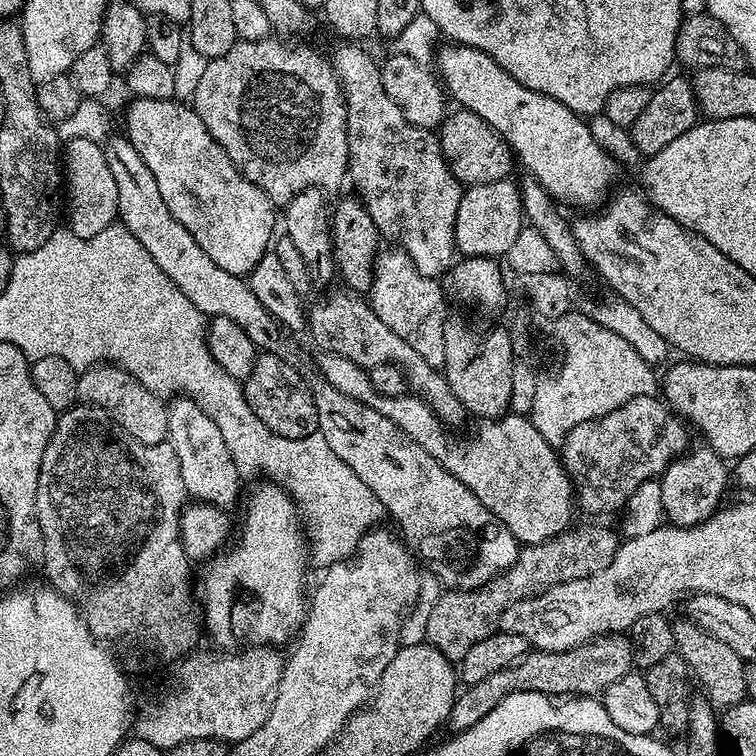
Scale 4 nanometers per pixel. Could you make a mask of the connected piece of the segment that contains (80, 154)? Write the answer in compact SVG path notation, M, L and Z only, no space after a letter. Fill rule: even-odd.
M74 138L63 145L62 180L66 185L66 192L68 188L67 231L85 240L94 234L102 234L102 230L106 230L117 219L117 190L115 182L104 158L104 148L97 141Z

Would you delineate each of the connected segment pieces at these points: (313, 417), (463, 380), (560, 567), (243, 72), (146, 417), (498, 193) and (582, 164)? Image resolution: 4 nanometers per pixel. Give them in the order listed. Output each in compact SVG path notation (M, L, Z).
M271 354L257 355L254 370L250 370L242 382L244 397L250 410L254 410L254 414L258 414L258 418L274 430L274 434L282 434L286 438L306 438L306 434L318 429L318 410L314 406L309 381L303 380L286 361Z
M449 315L444 322L446 358L443 373L450 390L462 402L465 413L484 416L485 421L495 420L507 413L511 405L514 386L514 366L517 357L512 351L512 338L507 327L479 332L471 328L460 316Z
M578 524L546 542L521 547L512 565L482 586L441 591L430 610L430 618L426 618L427 643L440 649L449 660L459 662L474 642L482 642L482 638L497 631L500 615L514 602L536 596L562 582L590 578L590 574L606 570L618 547L615 534L600 524Z
M265 38L262 40L241 40L237 39L237 42L234 46L230 46L230 50L226 50L226 54L222 54L218 58L214 58L213 60L207 61L205 63L204 69L202 70L202 78L198 81L198 90L194 90L194 94L192 95L190 104L191 107L195 108L196 113L198 114L198 118L202 120L204 125L206 126L206 130L211 134L214 138L214 142L218 142L218 146L222 148L226 152L226 154L232 159L234 162L234 166L236 169L243 174L247 180L249 180L252 184L256 184L261 190L267 194L269 199L272 200L273 205L283 206L288 203L289 200L292 199L293 196L298 192L302 192L307 188L318 188L323 190L325 193L332 194L332 191L335 190L336 187L339 186L340 183L345 183L346 177L349 175L348 171L348 127L346 126L346 106L344 105L344 92L340 89L340 80L337 78L335 71L332 67L332 61L329 59L327 55L323 56L322 53L319 52L316 48L311 48L310 45L306 44L308 42L285 42L280 38Z
M97 364L83 369L76 378L76 395L85 404L101 408L105 417L121 428L125 437L143 444L162 444L168 440L168 409L165 401L146 390L138 378L114 364Z
M511 179L476 184L467 187L459 202L455 216L455 242L457 251L469 256L506 256L511 244L518 238L526 217L521 202L519 185Z
M455 42L447 46L449 48L439 49L434 64L438 69L439 79L451 99L453 96L460 103L457 105L461 109L478 114L478 118L485 120L508 143L519 163L521 160L522 163L528 164L527 171L539 180L543 188L552 195L553 200L561 205L573 204L576 208L584 208L580 210L599 209L613 191L612 183L616 180L618 165L612 155L602 150L602 146L598 146L589 121L562 102L522 86L522 82L506 74L506 70L502 70L502 66L498 66L498 62L490 58L490 54Z

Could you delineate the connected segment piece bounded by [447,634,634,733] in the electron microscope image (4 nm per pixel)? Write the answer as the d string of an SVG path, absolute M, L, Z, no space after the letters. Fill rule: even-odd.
M624 634L595 636L587 644L561 652L532 650L515 664L506 666L506 670L498 670L498 674L490 674L490 678L482 678L482 682L467 685L456 697L447 727L457 733L474 726L474 722L482 722L482 718L502 702L502 698L515 692L541 692L553 698L595 697L633 668L634 645Z

